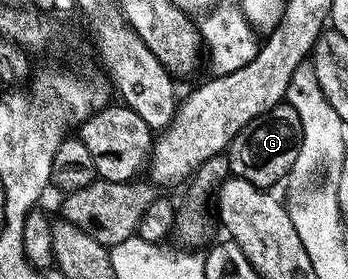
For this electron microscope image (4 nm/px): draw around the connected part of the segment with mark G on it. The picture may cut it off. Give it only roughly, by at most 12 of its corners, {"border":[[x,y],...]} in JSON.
{"border":[[289,103],[228,144],[230,173],[257,188],[286,179],[303,142]]}

